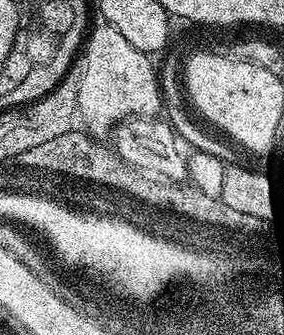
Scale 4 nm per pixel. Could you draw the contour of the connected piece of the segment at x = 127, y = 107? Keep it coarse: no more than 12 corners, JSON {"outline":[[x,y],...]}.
{"outline":[[109,24],[88,33],[78,117],[94,139],[156,117],[146,53]]}

